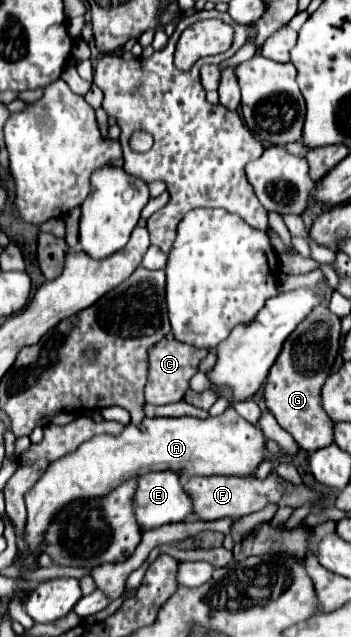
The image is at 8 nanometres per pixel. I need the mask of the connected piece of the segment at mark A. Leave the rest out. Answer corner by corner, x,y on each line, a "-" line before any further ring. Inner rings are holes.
233,407
219,417
155,417
139,425
129,423
121,435
95,435
81,443
69,455
47,467
43,477
25,495
29,543
37,543
49,525
49,519
69,501
103,497
119,487
125,479
141,477
151,471
177,469
185,477
191,475
251,475
263,461
265,435
259,427
247,423

